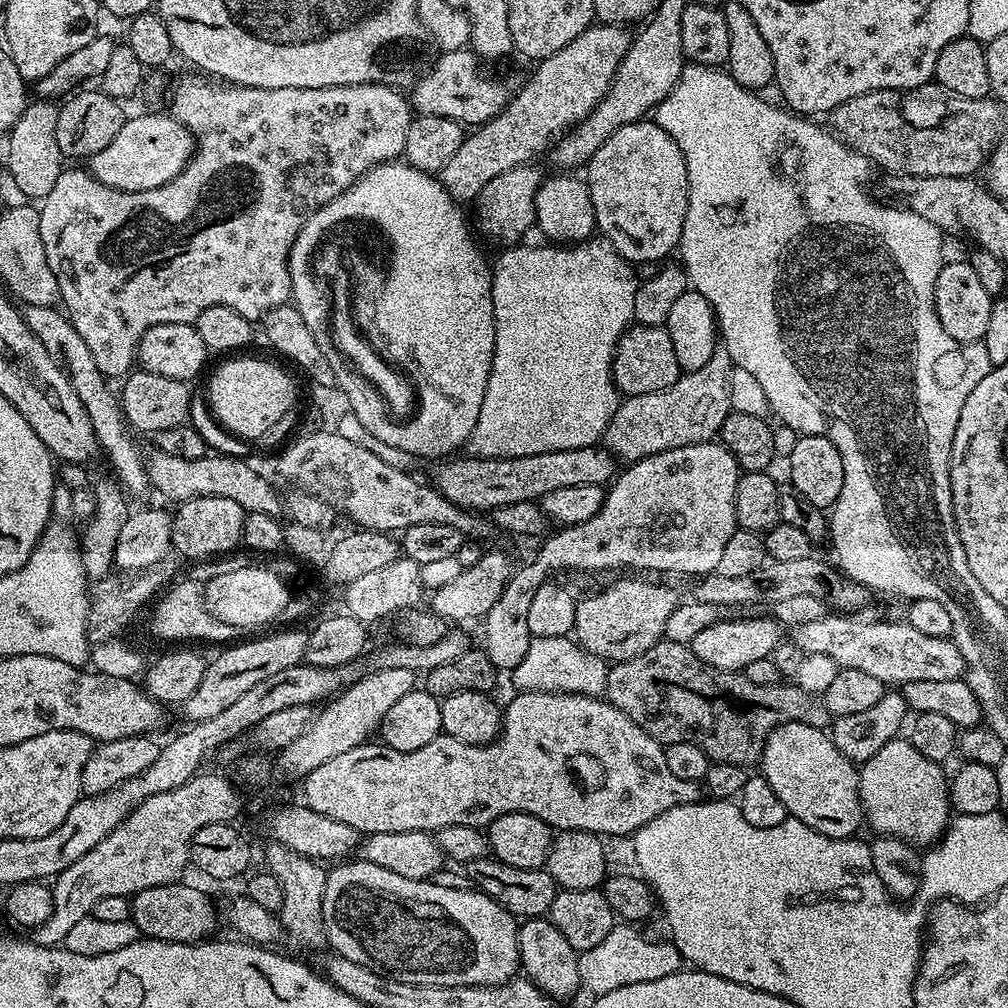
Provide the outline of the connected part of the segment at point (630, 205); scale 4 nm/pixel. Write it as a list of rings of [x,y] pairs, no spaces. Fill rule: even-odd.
[[[645,118],[642,120],[635,120],[632,124],[627,124],[622,126],[618,130],[614,130],[614,134],[610,134],[610,138],[606,138],[606,142],[602,142],[602,146],[598,146],[598,150],[594,153],[591,160],[588,161],[586,165],[586,171],[588,171],[588,176],[586,175],[586,183],[589,188],[590,198],[593,199],[594,214],[596,215],[596,228],[598,229],[599,235],[603,236],[604,239],[608,240],[613,244],[618,250],[618,254],[623,256],[625,260],[631,262],[633,265],[641,266],[640,264],[652,264],[655,265],[657,262],[655,260],[660,260],[663,256],[668,256],[677,251],[680,239],[682,238],[682,226],[686,222],[686,206],[688,205],[688,175],[686,174],[686,158],[682,158],[682,150],[678,150],[678,142],[674,142],[674,138],[670,138],[670,134],[666,134],[666,130],[662,130],[655,124],[651,119]]]

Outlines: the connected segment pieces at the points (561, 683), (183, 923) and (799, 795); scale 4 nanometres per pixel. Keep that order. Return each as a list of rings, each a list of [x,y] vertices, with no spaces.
[[[533,636],[530,640],[530,650],[526,650],[526,658],[518,662],[511,676],[520,692],[569,692],[600,698],[605,695],[608,687],[609,667],[609,661],[590,654],[585,648],[581,648],[575,639],[568,636]]]
[[[177,882],[150,886],[141,892],[135,892],[130,897],[132,905],[131,922],[138,926],[141,937],[150,940],[165,940],[179,944],[194,944],[209,939],[218,924],[218,908],[212,905],[212,900],[200,888],[192,884]]]
[[[786,722],[768,735],[760,756],[759,771],[782,798],[789,817],[820,832],[829,840],[855,837],[865,823],[860,801],[860,774],[857,765],[840,753],[825,729],[806,726],[806,722]]]

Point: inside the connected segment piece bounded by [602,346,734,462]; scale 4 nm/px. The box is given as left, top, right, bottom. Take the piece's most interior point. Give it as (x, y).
(692, 411)

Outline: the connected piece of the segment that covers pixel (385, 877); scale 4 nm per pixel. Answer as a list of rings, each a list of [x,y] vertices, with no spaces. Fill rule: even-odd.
[[[357,859],[356,864],[340,862],[326,878],[322,918],[326,944],[335,955],[350,958],[383,976],[402,982],[430,986],[490,986],[505,984],[520,968],[518,920],[494,897],[483,890],[447,888],[431,880],[411,880],[390,874],[382,866]]]

